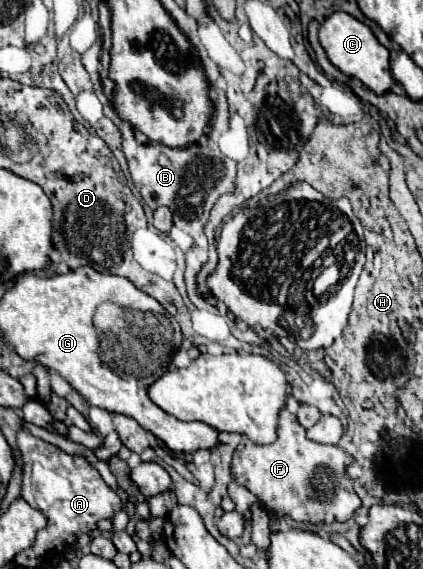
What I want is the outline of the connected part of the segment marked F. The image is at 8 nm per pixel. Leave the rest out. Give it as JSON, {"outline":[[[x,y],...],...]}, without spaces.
{"outline":[[[283,409],[279,413],[277,439],[271,445],[257,445],[249,437],[241,441],[239,459],[231,463],[237,483],[247,487],[259,503],[277,513],[289,515],[303,523],[347,521],[361,507],[361,499],[353,491],[353,483],[345,473],[351,457],[339,445],[321,445],[307,439],[297,417]]]}

